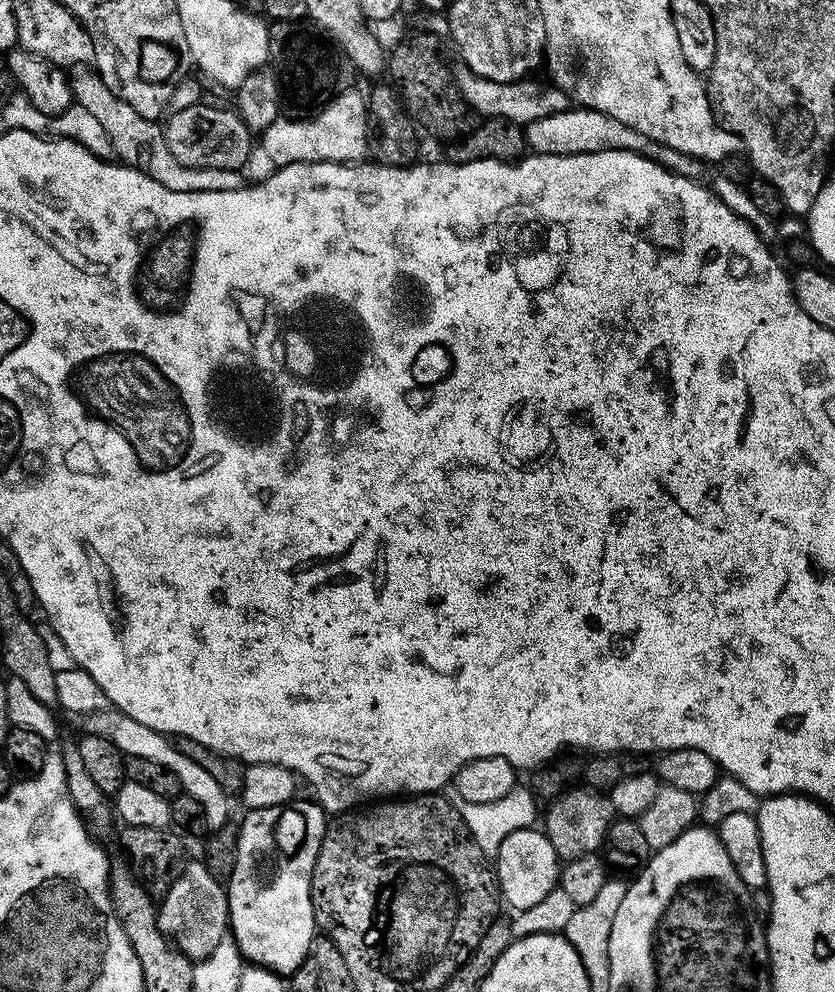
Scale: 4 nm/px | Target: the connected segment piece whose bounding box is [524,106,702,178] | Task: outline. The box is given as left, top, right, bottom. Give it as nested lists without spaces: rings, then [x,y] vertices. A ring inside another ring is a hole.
[[[572,106],[562,114],[550,114],[546,118],[538,118],[524,128],[524,137],[528,139],[528,148],[538,156],[577,156],[587,152],[623,150],[647,156],[649,160],[669,168],[671,172],[677,172],[679,176],[699,177],[700,167],[702,167],[701,161],[694,156],[687,156],[646,138],[646,134],[640,134],[638,130],[618,122],[618,118],[610,118],[610,114],[602,114],[593,108]]]

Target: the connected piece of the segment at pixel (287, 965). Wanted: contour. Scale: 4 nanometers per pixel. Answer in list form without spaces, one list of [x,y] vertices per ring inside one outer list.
[[[293,799],[291,802],[282,805],[280,808],[253,808],[247,813],[248,817],[238,824],[238,854],[234,862],[232,876],[226,881],[226,891],[228,893],[228,922],[230,925],[230,935],[235,944],[240,947],[240,954],[249,965],[269,968],[271,972],[277,974],[291,974],[296,971],[299,964],[309,956],[312,951],[312,942],[317,935],[316,919],[312,909],[312,871],[314,862],[318,858],[320,843],[324,837],[326,827],[326,813],[315,799],[300,800]]]

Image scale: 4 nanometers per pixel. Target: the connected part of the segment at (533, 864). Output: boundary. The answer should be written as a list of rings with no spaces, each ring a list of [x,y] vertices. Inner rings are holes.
[[[531,827],[506,834],[506,842],[494,854],[494,875],[503,903],[505,900],[512,910],[521,912],[542,902],[559,885],[561,867],[562,861],[543,831]]]

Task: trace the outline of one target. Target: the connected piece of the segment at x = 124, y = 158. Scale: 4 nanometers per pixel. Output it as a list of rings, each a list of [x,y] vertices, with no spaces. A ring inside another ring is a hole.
[[[80,70],[77,76],[71,77],[72,82],[72,99],[78,105],[81,113],[91,114],[95,120],[106,130],[106,134],[110,134],[110,142],[115,159],[121,164],[127,164],[128,167],[138,170],[142,174],[146,174],[150,178],[154,178],[154,182],[158,182],[161,186],[166,186],[166,190],[178,190],[179,192],[209,192],[210,190],[238,190],[245,187],[244,172],[234,168],[219,168],[218,166],[202,166],[201,168],[191,168],[182,162],[178,162],[178,158],[174,158],[174,154],[170,154],[170,146],[166,146],[166,138],[164,137],[164,129],[159,123],[150,118],[142,118],[142,114],[138,114],[138,110],[134,110],[134,106],[130,106],[130,102],[122,102],[122,98],[118,98],[118,94],[114,94],[114,90],[108,87],[108,81],[103,75],[95,76],[94,73],[88,72],[92,70]]]

